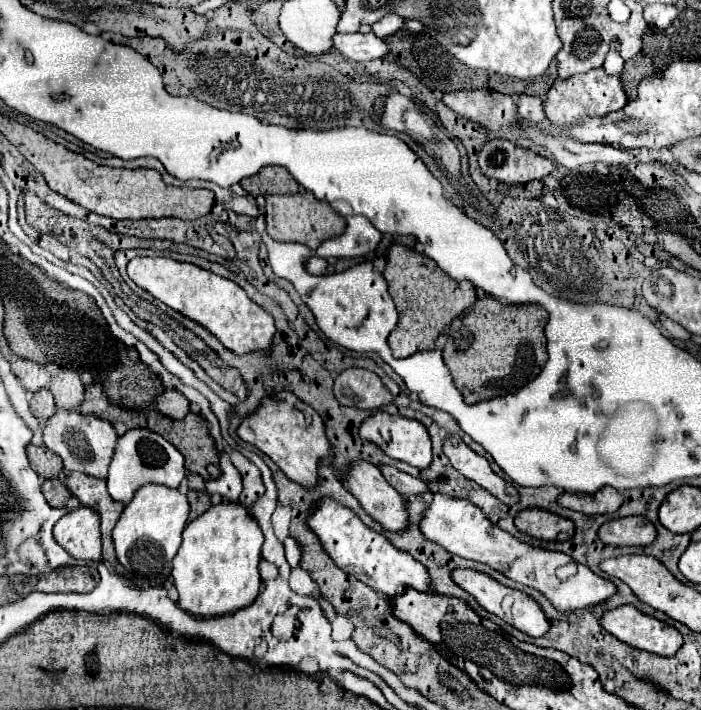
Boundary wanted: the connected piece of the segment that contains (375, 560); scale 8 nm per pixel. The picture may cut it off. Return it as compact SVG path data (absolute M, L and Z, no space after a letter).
M324 498L314 510L314 514L308 518L308 526L318 534L330 558L344 572L368 584L372 590L384 594L386 598L392 600L400 596L406 588L432 592L428 570L422 562L412 558L412 554L404 550L396 550L396 546L392 546L382 534L376 534L368 526L364 526L364 522L356 514L352 514L352 510L344 508L342 504Z

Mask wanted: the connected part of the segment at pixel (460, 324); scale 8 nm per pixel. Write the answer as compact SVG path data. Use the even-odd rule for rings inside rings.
M492 296L478 298L472 308L468 308L462 316L458 316L448 330L448 342L442 350L444 362L454 378L454 386L464 396L466 404L478 404L482 400L500 398L508 394L516 394L530 380L534 380L546 364L546 336L544 324L548 322L548 312L538 304L502 304Z

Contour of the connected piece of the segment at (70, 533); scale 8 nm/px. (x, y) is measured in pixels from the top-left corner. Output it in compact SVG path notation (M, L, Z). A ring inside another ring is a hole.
M88 506L64 514L54 526L54 538L74 558L102 560L100 516Z

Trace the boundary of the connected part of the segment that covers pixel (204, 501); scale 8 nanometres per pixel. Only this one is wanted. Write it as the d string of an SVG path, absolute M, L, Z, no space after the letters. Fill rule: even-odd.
M188 490L188 502L190 502L190 520L194 520L204 510L210 508L210 494L198 492L198 490Z

